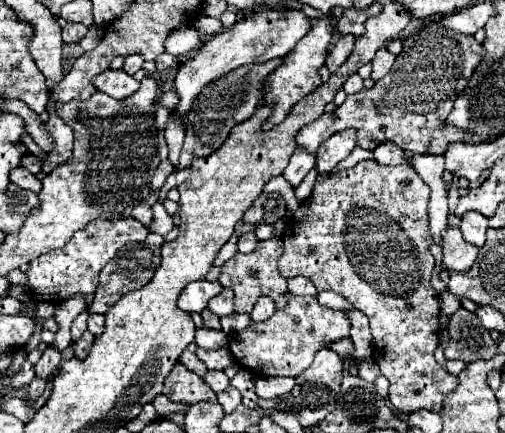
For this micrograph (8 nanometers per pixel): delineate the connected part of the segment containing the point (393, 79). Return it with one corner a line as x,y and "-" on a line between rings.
428,18
404,38
402,50
404,52
398,54
390,74
372,88
350,94
334,112
306,124
296,134
296,146
308,150
308,154
316,154
326,138
346,128
358,130
358,146
366,150
374,150
384,140
392,140
402,150
414,154
442,154
452,142
476,142
476,136
446,126
444,120
454,108
456,96
464,90
474,68
482,60
484,48
472,36
456,34
444,28
438,18

